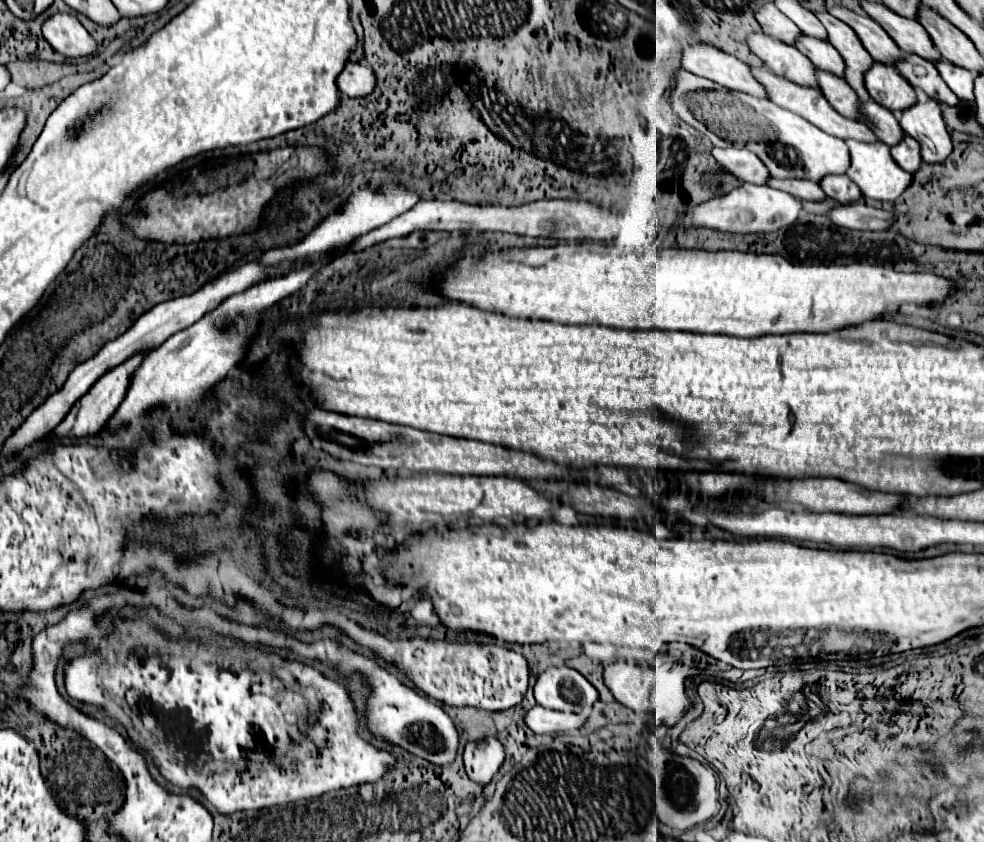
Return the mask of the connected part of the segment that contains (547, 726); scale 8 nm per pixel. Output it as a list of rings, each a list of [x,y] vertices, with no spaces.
[[[535,706],[527,712],[525,722],[535,734],[557,734],[557,732],[579,730],[585,724],[585,718],[581,714],[557,712],[543,706]]]

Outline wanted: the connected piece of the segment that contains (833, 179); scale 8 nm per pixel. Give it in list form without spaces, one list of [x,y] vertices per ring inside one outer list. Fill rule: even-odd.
[[[827,176],[821,180],[821,188],[823,192],[837,200],[839,204],[853,204],[857,200],[861,200],[861,192],[859,192],[859,186],[855,182],[849,180],[849,176]]]

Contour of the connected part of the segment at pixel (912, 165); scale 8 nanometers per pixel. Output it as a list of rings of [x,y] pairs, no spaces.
[[[905,136],[897,146],[893,146],[891,156],[905,172],[911,172],[911,174],[915,174],[923,164],[921,148],[911,136]]]

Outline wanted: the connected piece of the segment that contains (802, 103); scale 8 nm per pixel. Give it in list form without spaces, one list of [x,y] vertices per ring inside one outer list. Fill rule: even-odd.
[[[753,68],[753,72],[755,72],[755,76],[759,78],[759,82],[767,88],[771,102],[775,102],[775,104],[781,106],[781,108],[787,108],[787,110],[803,116],[805,120],[809,120],[811,124],[815,124],[817,128],[821,128],[823,132],[827,132],[827,134],[831,134],[831,136],[837,136],[837,138],[841,138],[841,140],[849,140],[849,138],[851,138],[851,140],[863,140],[863,142],[879,140],[879,138],[871,132],[871,128],[867,128],[867,124],[857,122],[857,120],[849,120],[849,118],[837,114],[837,110],[833,110],[833,108],[829,106],[829,102],[825,100],[825,96],[823,96],[819,90],[803,88],[803,86],[799,86],[799,84],[793,84],[793,82],[789,82],[787,78],[775,76],[775,74],[773,74],[771,70],[767,70],[767,68]]]

